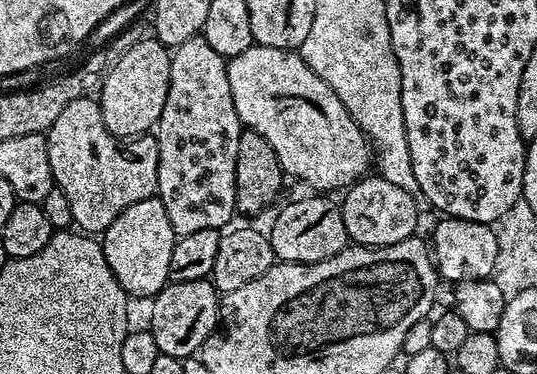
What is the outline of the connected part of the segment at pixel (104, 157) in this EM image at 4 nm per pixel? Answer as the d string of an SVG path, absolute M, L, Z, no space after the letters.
M86 96L69 102L45 135L55 187L69 198L74 227L80 233L101 234L121 210L156 195L158 139L151 134L134 138L112 136L103 121L98 99Z

